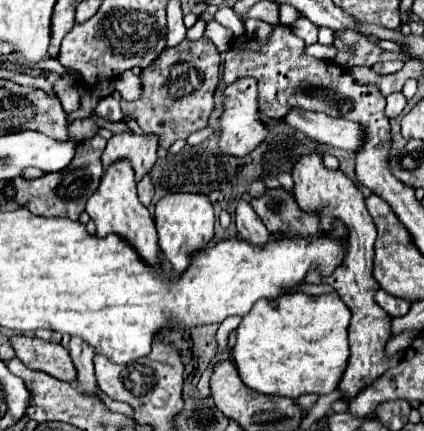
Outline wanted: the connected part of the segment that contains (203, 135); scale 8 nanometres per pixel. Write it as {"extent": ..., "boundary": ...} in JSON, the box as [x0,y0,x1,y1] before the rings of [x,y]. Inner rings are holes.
{"extent":[187,126,217,144],"boundary":[[[207,126],[207,128],[203,128],[203,130],[193,132],[193,134],[187,138],[187,142],[189,142],[189,144],[201,144],[201,142],[209,140],[211,136],[217,136],[217,130],[211,128],[211,126]]]}

